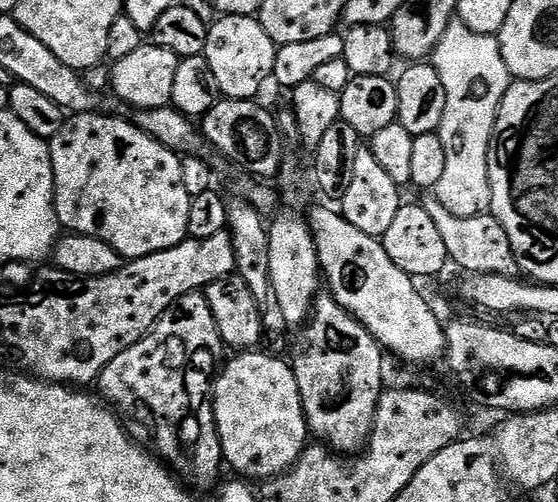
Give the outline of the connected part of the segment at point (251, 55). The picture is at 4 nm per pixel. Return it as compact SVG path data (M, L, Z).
M218 16L215 21L206 29L204 55L208 66L212 66L212 78L216 78L218 92L228 100L255 99L262 83L273 77L279 45L268 38L264 26L255 17Z

